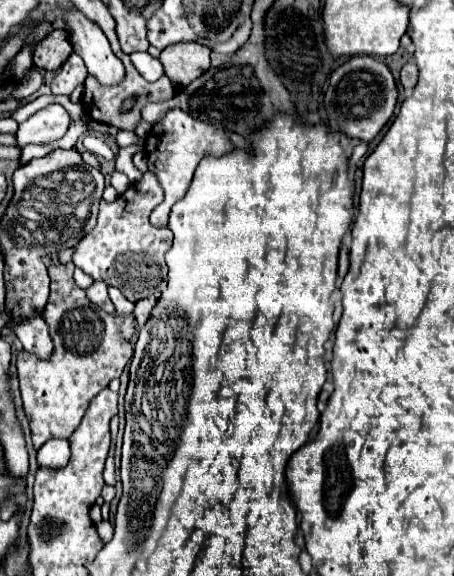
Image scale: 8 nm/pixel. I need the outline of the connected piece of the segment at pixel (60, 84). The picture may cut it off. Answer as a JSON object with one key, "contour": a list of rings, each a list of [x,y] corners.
{"contour":[[[71,54],[67,58],[67,62],[57,70],[53,82],[51,82],[51,90],[53,94],[65,94],[69,96],[79,84],[83,84],[87,78],[87,68],[83,64],[83,60],[77,54]]]}

